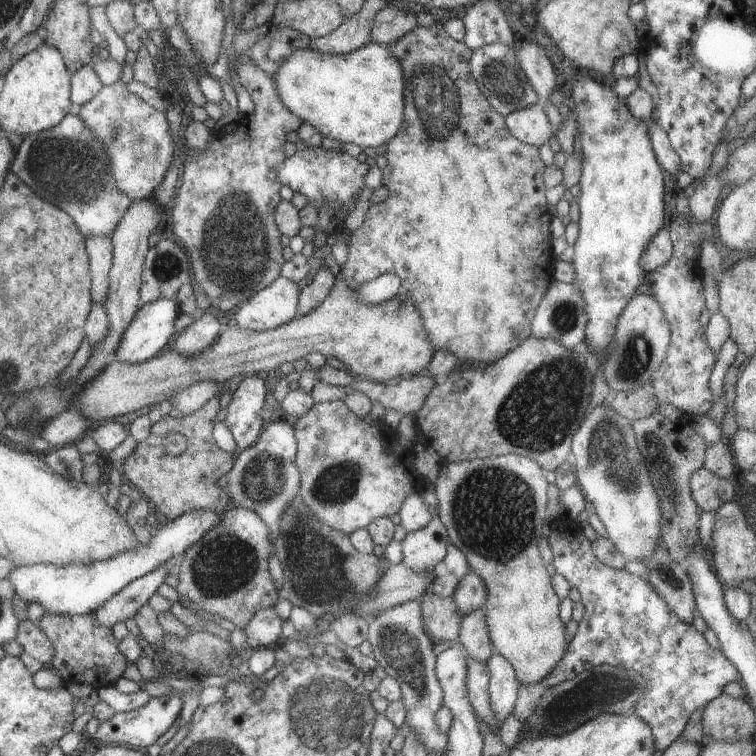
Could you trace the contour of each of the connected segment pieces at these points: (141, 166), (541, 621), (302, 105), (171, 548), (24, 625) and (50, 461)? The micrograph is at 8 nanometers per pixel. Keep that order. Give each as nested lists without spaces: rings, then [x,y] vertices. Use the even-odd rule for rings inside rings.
[[[120,79],[103,89],[86,104],[74,107],[76,116],[96,134],[104,154],[110,158],[110,172],[116,188],[130,200],[147,198],[164,180],[176,152],[176,142],[166,120],[166,112],[144,102],[139,95]]]
[[[500,455],[488,459],[447,462],[440,466],[437,480],[433,483],[438,498],[439,517],[454,544],[486,586],[484,612],[496,652],[502,654],[514,667],[520,684],[538,684],[544,676],[556,668],[566,654],[568,638],[566,626],[560,620],[560,599],[552,588],[547,563],[540,556],[538,542],[543,537],[542,527],[549,523],[546,518],[548,504],[548,480],[545,470],[520,455]]]
[[[370,43],[348,54],[324,54],[316,48],[298,48],[280,64],[276,74],[268,76],[276,80],[278,96],[284,106],[302,122],[312,124],[323,137],[348,144],[354,142],[363,148],[376,148],[394,138],[404,122],[404,70],[398,58],[384,45]]]
[[[196,510],[183,514],[173,521],[161,520],[161,528],[158,528],[155,535],[152,534],[150,542],[140,543],[134,550],[120,552],[110,560],[96,560],[92,564],[74,562],[74,564],[66,564],[66,566],[33,564],[15,568],[7,577],[12,582],[14,594],[18,595],[26,604],[38,602],[40,606],[44,606],[46,616],[85,615],[96,610],[112,594],[120,592],[133,580],[152,572],[168,559],[177,556],[181,559],[192,544],[200,542],[206,532],[210,532],[212,528],[216,528],[222,522],[222,515],[220,511]]]
[[[30,619],[20,621],[15,640],[22,646],[23,652],[36,658],[45,667],[50,667],[52,658],[54,658],[54,646],[34,622]]]
[[[68,444],[65,447],[57,447],[50,449],[43,457],[46,464],[60,476],[68,478],[68,480],[76,480],[76,482],[83,482],[82,470],[84,464],[82,463],[82,454],[74,444]]]

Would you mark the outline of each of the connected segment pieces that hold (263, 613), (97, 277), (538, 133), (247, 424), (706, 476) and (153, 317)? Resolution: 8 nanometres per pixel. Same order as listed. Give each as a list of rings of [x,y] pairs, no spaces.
[[[275,606],[260,609],[246,626],[248,644],[253,649],[276,647],[282,642],[282,623]]]
[[[90,236],[86,238],[86,252],[90,258],[90,272],[94,278],[92,296],[96,304],[106,304],[110,290],[110,269],[113,265],[114,248],[111,236]]]
[[[540,104],[512,112],[505,116],[505,123],[514,138],[530,146],[546,145],[553,135],[548,117]]]
[[[258,375],[244,377],[233,391],[227,406],[228,412],[224,422],[232,433],[238,451],[252,448],[267,423],[263,410],[266,397],[264,381]]]
[[[705,468],[696,470],[691,476],[691,495],[700,512],[718,510],[727,502],[736,500],[739,480],[724,480]]]
[[[159,298],[154,302],[146,303],[136,312],[132,322],[128,324],[122,334],[120,346],[114,352],[120,362],[139,363],[160,355],[171,343],[174,332],[174,322],[180,315],[180,308],[176,298]]]

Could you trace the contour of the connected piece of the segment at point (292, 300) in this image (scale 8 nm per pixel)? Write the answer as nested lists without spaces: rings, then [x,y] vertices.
[[[278,277],[240,304],[226,322],[242,330],[267,331],[296,318],[301,290],[286,277]]]

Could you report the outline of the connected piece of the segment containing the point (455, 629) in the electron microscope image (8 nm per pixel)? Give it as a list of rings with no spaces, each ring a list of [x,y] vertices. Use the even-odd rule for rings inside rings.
[[[427,590],[420,599],[426,632],[434,642],[458,641],[462,613],[453,598],[440,598]]]

